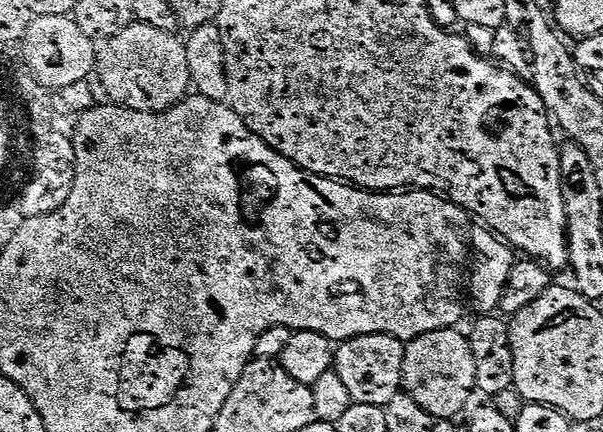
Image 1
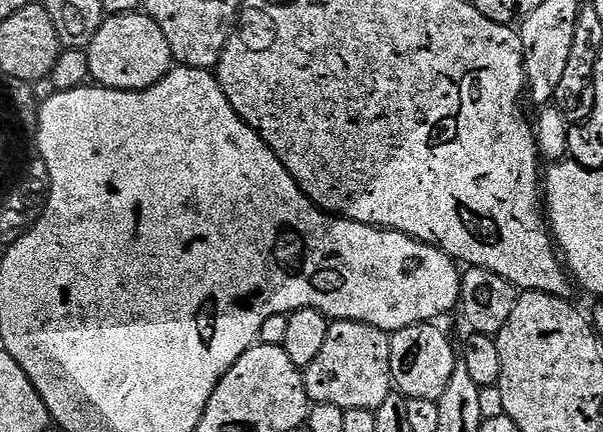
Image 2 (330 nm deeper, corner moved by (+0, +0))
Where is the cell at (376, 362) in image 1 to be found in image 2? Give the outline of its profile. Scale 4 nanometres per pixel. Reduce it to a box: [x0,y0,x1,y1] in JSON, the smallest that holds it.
[302,320,394,409]

